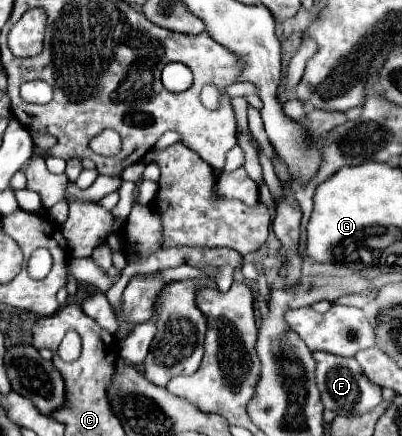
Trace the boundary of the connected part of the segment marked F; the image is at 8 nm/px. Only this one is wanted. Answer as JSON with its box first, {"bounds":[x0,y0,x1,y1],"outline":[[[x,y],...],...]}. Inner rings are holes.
{"bounds":[314,351,384,417],"outline":[[[316,351],[314,359],[316,359],[316,383],[320,389],[324,409],[334,411],[336,415],[356,417],[356,415],[364,415],[364,413],[372,411],[374,407],[378,407],[384,401],[382,387],[374,385],[372,381],[368,381],[368,377],[362,375],[362,369],[356,359],[338,357],[338,355],[324,353],[324,351]]]}

